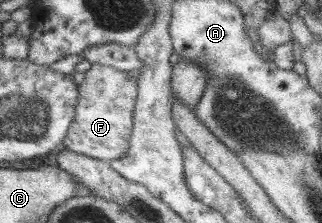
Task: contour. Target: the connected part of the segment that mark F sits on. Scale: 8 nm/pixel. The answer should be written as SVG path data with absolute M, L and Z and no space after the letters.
M93 63L79 85L79 104L70 132L63 146L104 161L123 158L131 148L134 133L135 109L138 101L138 78L129 76L129 71L113 66Z

